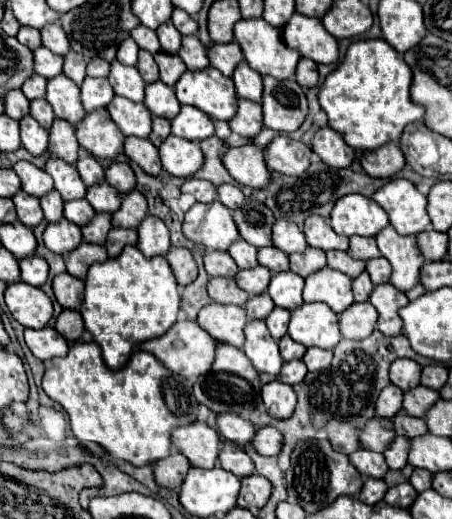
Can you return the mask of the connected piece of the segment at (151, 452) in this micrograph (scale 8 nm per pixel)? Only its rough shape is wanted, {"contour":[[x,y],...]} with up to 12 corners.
{"contour":[[98,343],[46,365],[78,441],[136,467],[198,417],[192,381]]}

